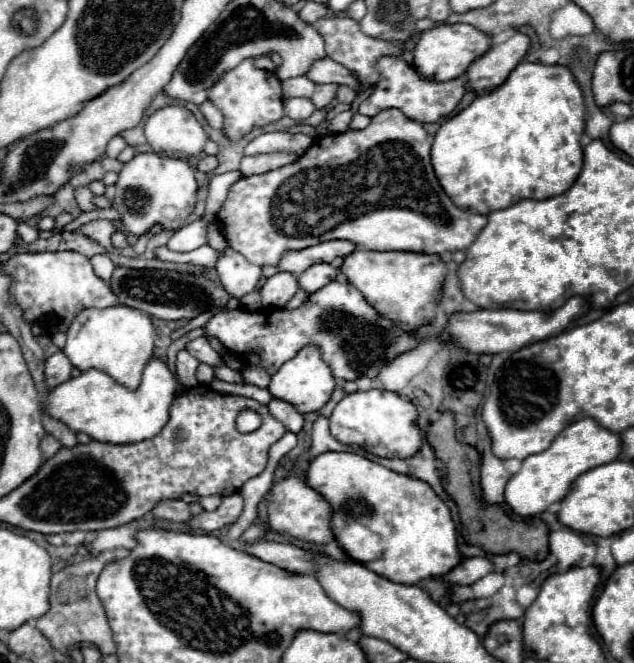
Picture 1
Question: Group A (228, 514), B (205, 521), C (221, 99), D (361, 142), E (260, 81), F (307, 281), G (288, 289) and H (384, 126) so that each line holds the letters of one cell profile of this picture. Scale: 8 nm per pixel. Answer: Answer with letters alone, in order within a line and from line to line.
A B
C E
D H
F
G

